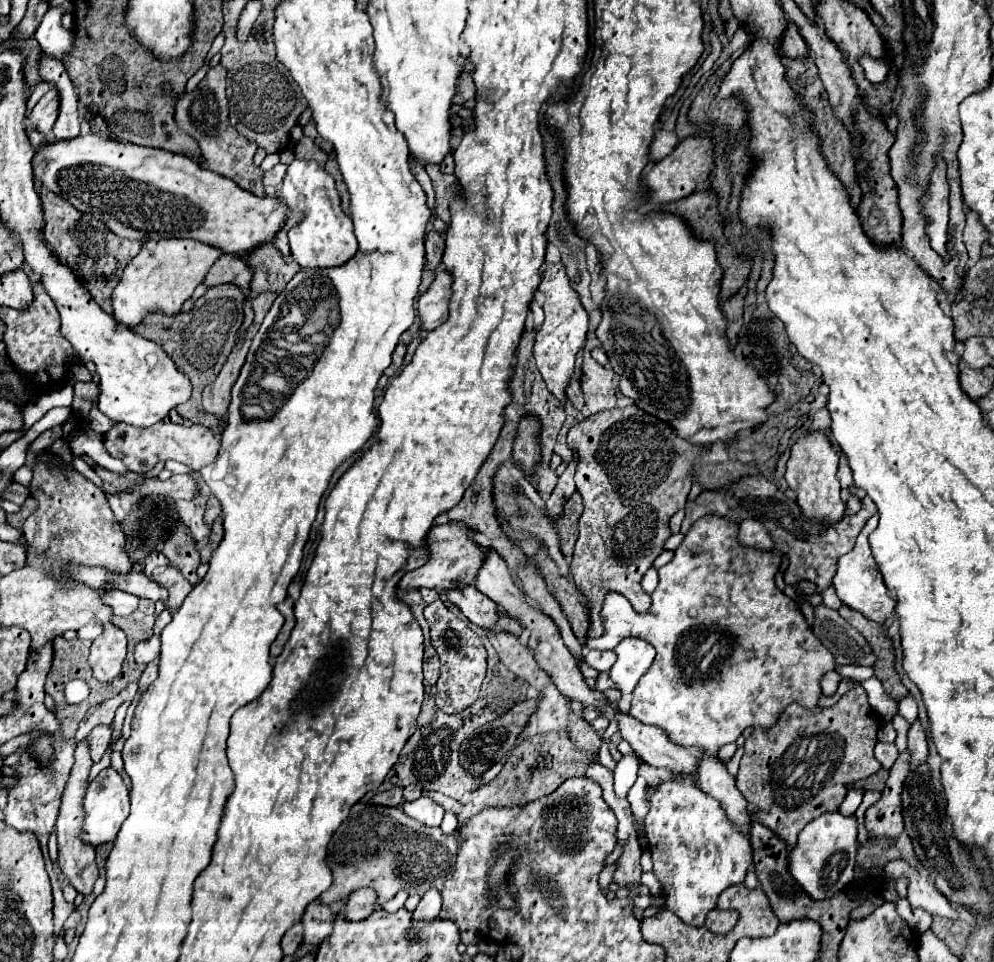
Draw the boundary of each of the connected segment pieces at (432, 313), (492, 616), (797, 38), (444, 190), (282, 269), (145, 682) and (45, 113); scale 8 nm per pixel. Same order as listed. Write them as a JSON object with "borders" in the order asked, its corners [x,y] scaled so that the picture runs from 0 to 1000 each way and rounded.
{"borders":[[[[445,277],[439,279],[439,289],[433,299],[421,312],[421,326],[423,326],[423,343],[433,345],[441,341],[451,328],[451,312],[453,312],[453,295],[455,287],[447,283]]],[[[467,611],[467,613],[451,613],[451,624],[463,632],[463,636],[479,651],[487,655],[495,655],[501,647],[501,630],[491,624],[483,613]]],[[[795,21],[791,25],[791,33],[787,33],[785,48],[787,48],[787,54],[791,58],[811,58],[811,54],[813,54],[809,40],[805,37],[803,29]]],[[[429,170],[427,175],[429,175],[429,179],[431,179],[433,187],[435,187],[435,193],[437,193],[437,198],[439,198],[437,220],[439,220],[439,225],[443,225],[447,231],[453,231],[453,227],[451,227],[451,212],[453,212],[455,202],[459,200],[461,191],[459,191],[459,189],[455,191],[455,185],[457,185],[457,183],[445,181],[439,170]]],[[[264,254],[262,258],[249,262],[249,266],[245,268],[256,281],[256,291],[252,295],[256,306],[264,306],[264,304],[282,306],[298,285],[298,274],[294,277],[286,274],[286,268],[282,260],[276,258],[276,254]]],[[[161,683],[156,684],[153,688],[149,689],[147,695],[143,700],[139,708],[139,717],[144,721],[149,713],[155,709],[159,703],[159,692],[160,692]]],[[[50,91],[42,104],[32,112],[30,121],[28,121],[28,129],[40,137],[50,137],[56,123],[58,123],[58,112],[60,112],[60,102],[58,96],[54,91]]]]}

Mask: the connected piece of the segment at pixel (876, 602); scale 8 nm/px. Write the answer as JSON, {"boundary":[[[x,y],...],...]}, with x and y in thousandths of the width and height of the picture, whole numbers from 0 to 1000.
{"boundary":[[[877,536],[869,545],[869,549],[865,551],[865,555],[861,559],[861,568],[853,576],[845,578],[845,582],[843,582],[843,595],[841,595],[837,607],[839,607],[841,617],[843,617],[843,622],[847,624],[849,630],[853,630],[857,634],[863,634],[873,644],[889,649],[891,642],[899,636],[901,626],[899,626],[899,622],[895,622],[893,611],[889,609],[889,603],[887,603],[887,595],[885,595],[885,590],[883,590],[883,586],[881,586],[881,582],[877,580],[877,574],[875,574],[873,557],[875,557],[875,553],[881,547],[883,547],[883,541],[881,541],[881,536]]]}

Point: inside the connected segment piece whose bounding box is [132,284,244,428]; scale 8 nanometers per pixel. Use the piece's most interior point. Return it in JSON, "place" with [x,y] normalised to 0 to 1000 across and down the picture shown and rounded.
{"place":[199,354]}

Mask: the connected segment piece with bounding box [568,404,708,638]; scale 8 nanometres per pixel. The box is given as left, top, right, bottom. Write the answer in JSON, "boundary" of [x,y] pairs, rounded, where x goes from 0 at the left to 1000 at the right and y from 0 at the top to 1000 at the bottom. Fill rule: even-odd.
{"boundary":[[[638,420],[628,424],[606,426],[577,441],[571,449],[571,464],[584,474],[579,486],[579,507],[586,514],[588,532],[581,543],[581,561],[573,584],[573,597],[584,615],[594,624],[594,655],[592,663],[602,663],[608,657],[604,644],[604,632],[612,615],[626,617],[640,636],[652,636],[654,620],[646,613],[644,603],[656,588],[658,580],[668,572],[668,563],[674,557],[672,541],[690,524],[696,507],[696,482],[704,470],[712,468],[682,455],[676,445],[646,428]]]}

